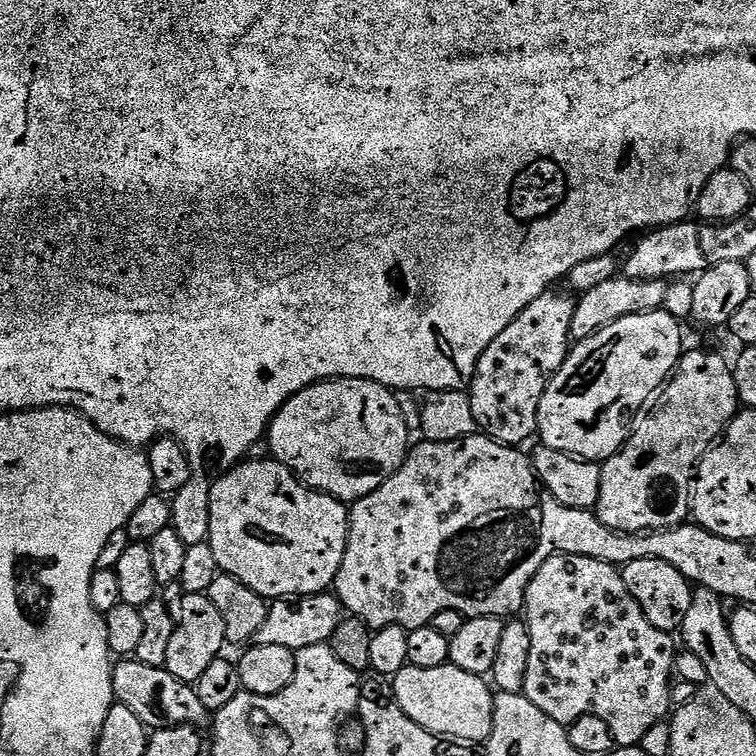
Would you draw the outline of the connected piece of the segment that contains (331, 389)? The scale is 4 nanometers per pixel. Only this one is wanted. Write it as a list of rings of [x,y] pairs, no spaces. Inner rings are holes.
[[[343,378],[322,380],[294,394],[276,411],[266,433],[271,459],[285,464],[308,487],[345,502],[355,502],[368,496],[396,473],[409,454],[408,439],[410,433],[402,418],[402,410],[398,410],[393,389],[383,388],[373,380]]]

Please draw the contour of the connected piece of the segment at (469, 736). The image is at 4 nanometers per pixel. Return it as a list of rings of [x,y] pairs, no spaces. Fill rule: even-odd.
[[[450,662],[434,666],[434,670],[409,666],[394,677],[394,687],[396,701],[405,714],[418,722],[418,726],[430,730],[438,737],[461,742],[484,742],[492,732],[494,692],[489,681],[483,676],[458,670],[458,666]]]

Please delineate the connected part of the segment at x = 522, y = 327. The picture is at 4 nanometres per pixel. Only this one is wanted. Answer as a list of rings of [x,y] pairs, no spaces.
[[[549,290],[534,298],[534,302],[530,302],[526,310],[522,310],[522,314],[518,314],[518,318],[514,318],[510,326],[506,326],[506,330],[502,330],[502,334],[490,342],[490,346],[486,346],[476,367],[470,389],[476,426],[483,435],[500,444],[520,446],[523,440],[531,436],[533,439],[537,435],[538,406],[542,402],[542,394],[546,394],[552,375],[564,365],[569,354],[577,297],[567,291],[556,291],[560,290]]]

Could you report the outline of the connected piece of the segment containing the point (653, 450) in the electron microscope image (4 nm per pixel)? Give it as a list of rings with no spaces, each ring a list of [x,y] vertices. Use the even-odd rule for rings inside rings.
[[[688,350],[681,355],[674,375],[659,393],[658,399],[639,417],[638,423],[631,429],[628,443],[609,460],[603,461],[604,477],[600,487],[598,508],[603,519],[611,527],[637,534],[661,532],[663,528],[676,528],[689,519],[694,473],[699,462],[709,448],[723,437],[728,423],[742,408],[732,369],[733,365],[729,361],[727,364],[716,352]]]

